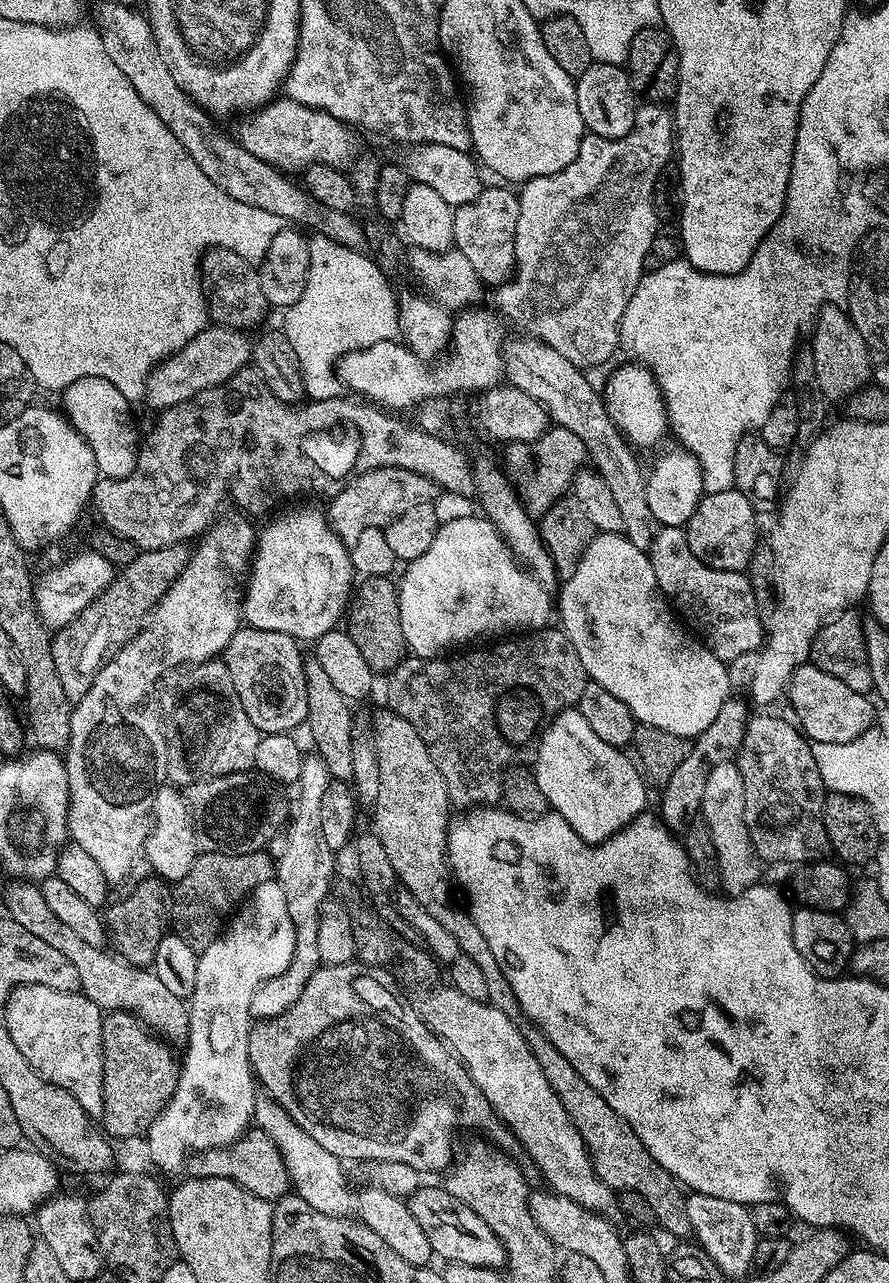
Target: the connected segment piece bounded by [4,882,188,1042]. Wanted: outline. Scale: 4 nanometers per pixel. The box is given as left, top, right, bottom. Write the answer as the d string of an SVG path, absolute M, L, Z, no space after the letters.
M12 882L12 885L4 892L4 904L7 915L14 922L18 922L18 926L22 926L26 930L30 930L30 934L42 938L42 942L47 942L49 946L54 946L54 950L62 950L62 954L66 954L66 958L70 958L74 970L78 970L78 982L80 983L80 991L86 998L90 998L90 1002L94 1002L101 1010L108 1012L130 1012L133 1016L139 1018L145 1028L151 1030L157 1037L163 1038L165 1041L180 1040L180 1042L188 1039L188 1004L183 999L174 994L170 994L170 990L166 990L166 986L162 986L162 982L157 978L155 971L141 970L139 967L125 964L123 960L115 955L107 956L107 951L90 946L86 942L82 942L82 938L78 938L78 934L74 934L74 930L70 930L70 926L62 926L62 922L55 916L54 910L50 910L50 906L46 906L46 898L42 898L39 887L32 882Z

